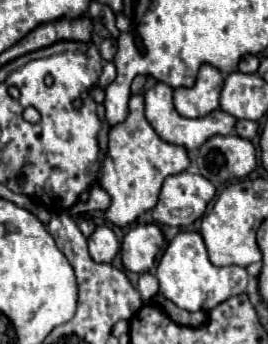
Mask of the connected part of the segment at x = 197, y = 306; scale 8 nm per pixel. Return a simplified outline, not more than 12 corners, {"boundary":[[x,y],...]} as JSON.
{"boundary":[[179,232],[157,264],[159,292],[211,310],[243,294],[241,266],[213,266],[199,232]]}

